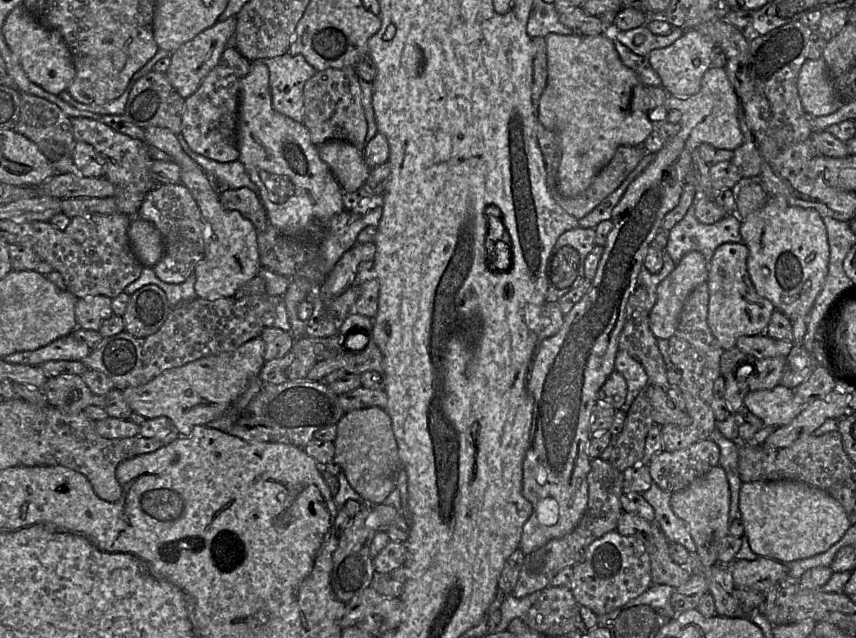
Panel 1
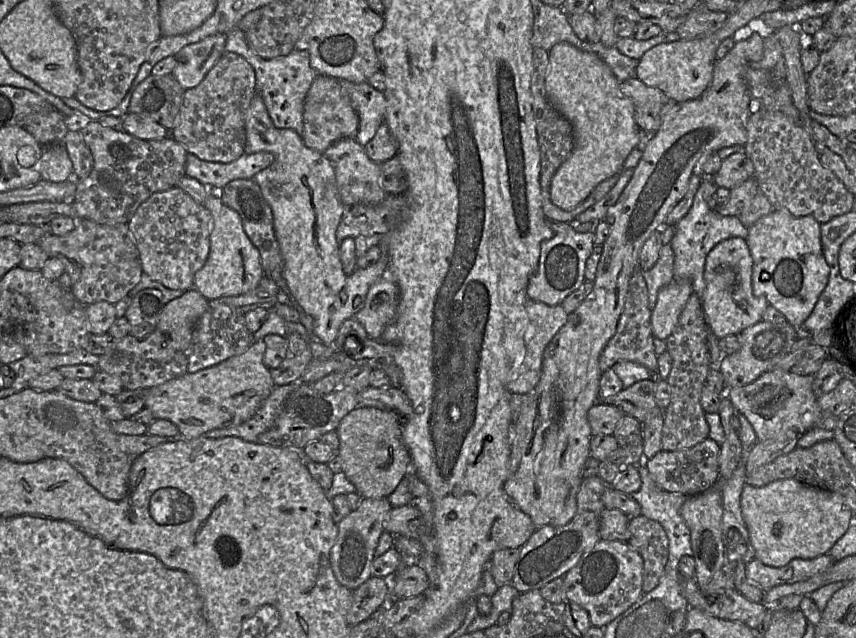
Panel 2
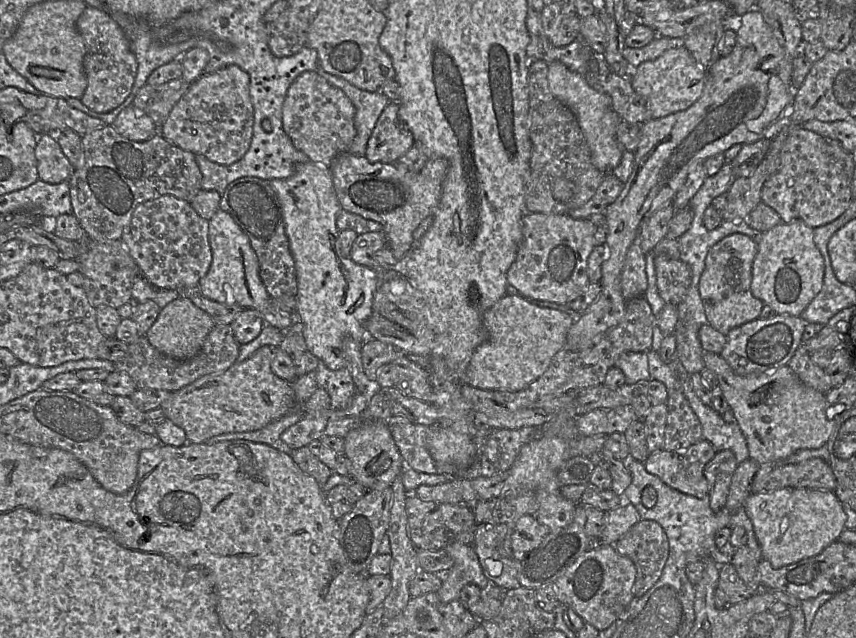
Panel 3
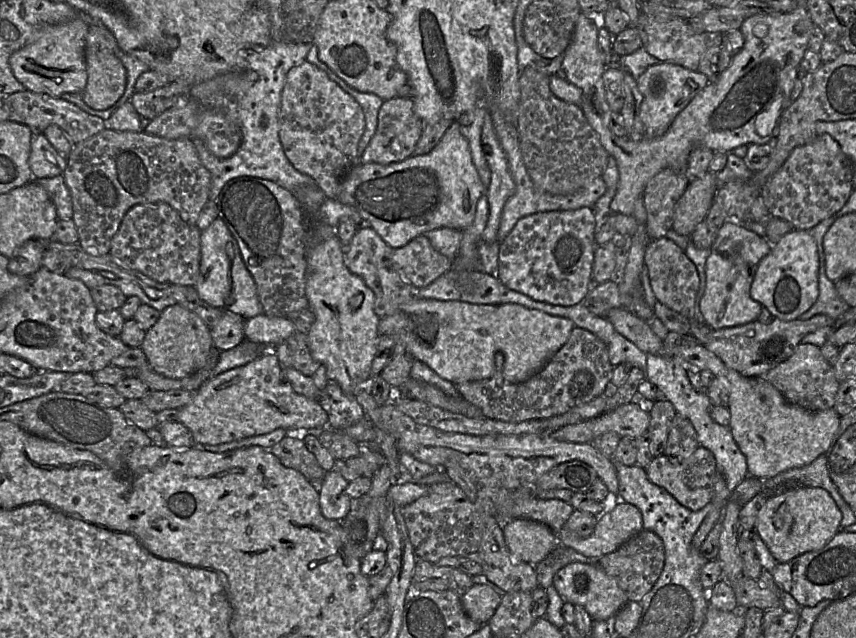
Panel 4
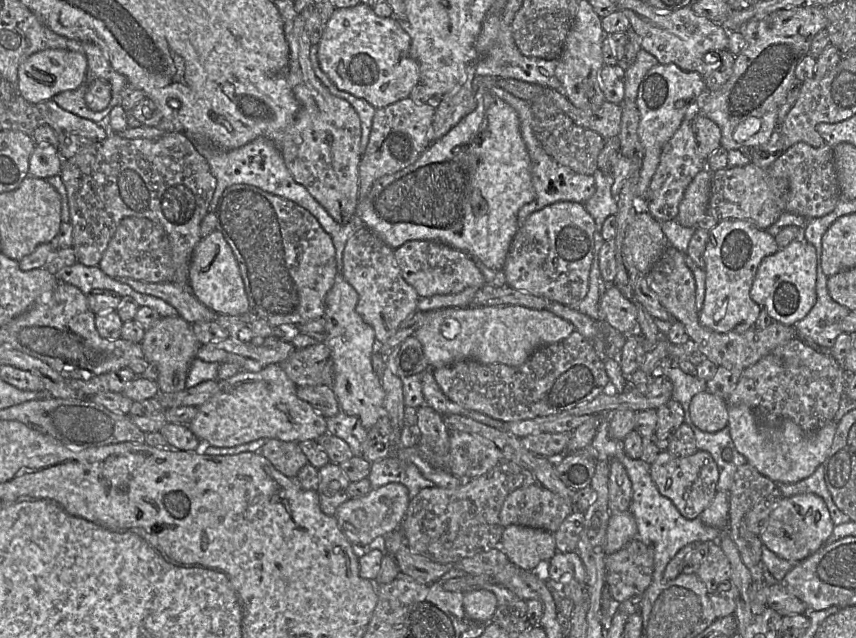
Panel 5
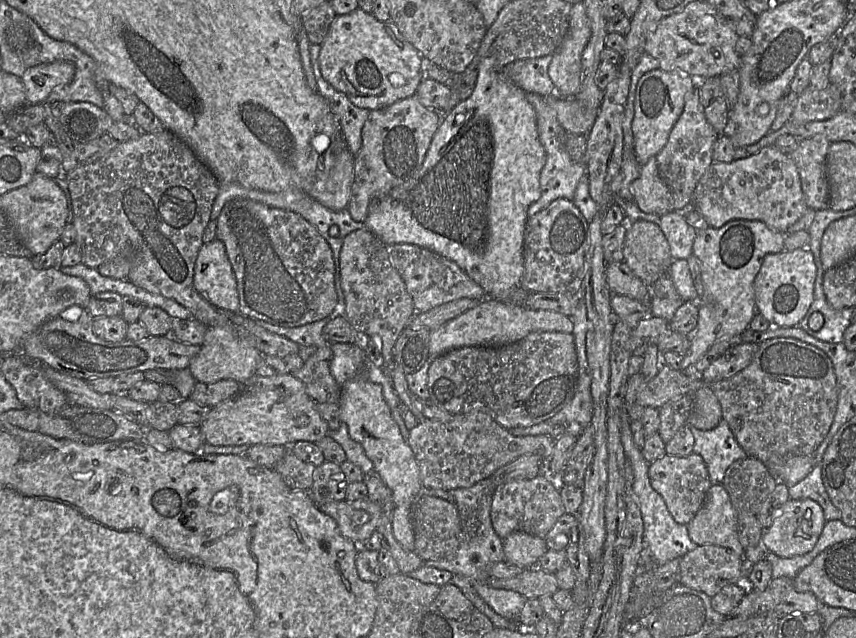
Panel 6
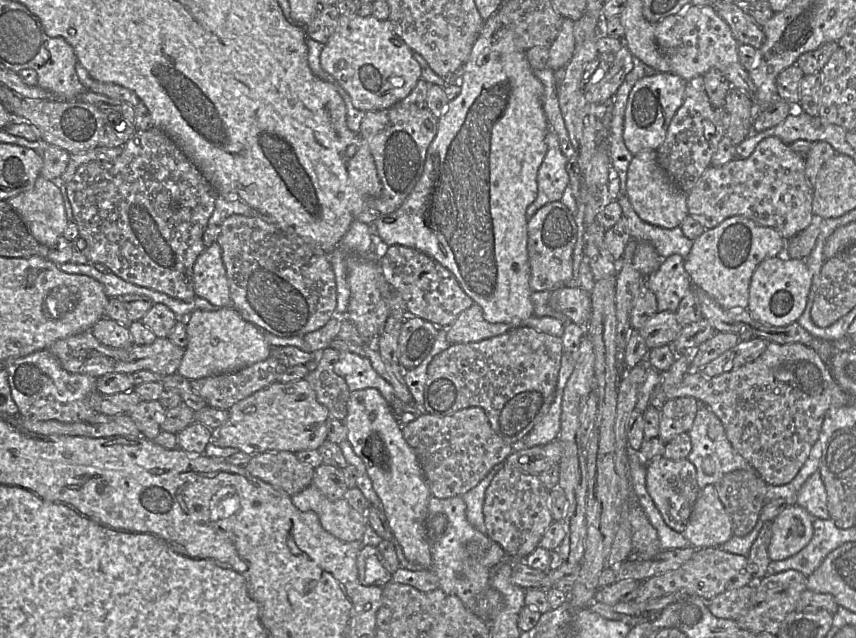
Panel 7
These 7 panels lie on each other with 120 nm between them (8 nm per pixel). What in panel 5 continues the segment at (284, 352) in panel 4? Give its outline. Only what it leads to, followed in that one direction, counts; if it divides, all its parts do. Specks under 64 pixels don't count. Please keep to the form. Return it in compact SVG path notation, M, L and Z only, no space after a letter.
M317 343L294 351L279 365L297 386L323 384L323 368L330 359L330 349Z

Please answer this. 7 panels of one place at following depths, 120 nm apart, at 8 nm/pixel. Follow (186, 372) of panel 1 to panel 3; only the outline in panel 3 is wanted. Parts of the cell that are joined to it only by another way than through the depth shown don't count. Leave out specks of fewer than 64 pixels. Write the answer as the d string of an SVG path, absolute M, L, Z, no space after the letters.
M262 346L243 362L171 392L160 408L167 419L185 431L187 443L203 443L225 433L259 430L288 414L296 405L291 383L277 377L271 369L272 356L272 348Z

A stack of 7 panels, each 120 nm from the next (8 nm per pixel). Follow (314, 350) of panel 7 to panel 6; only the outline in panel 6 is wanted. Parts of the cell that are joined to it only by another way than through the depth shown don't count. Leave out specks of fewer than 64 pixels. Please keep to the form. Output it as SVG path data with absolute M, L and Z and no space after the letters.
M337 305L336 310L334 309L325 319L293 328L275 326L261 320L254 321L269 332L283 336L301 346L316 346L320 348L329 345L323 334L324 327L330 320L340 317L342 314L344 312L339 311Z

